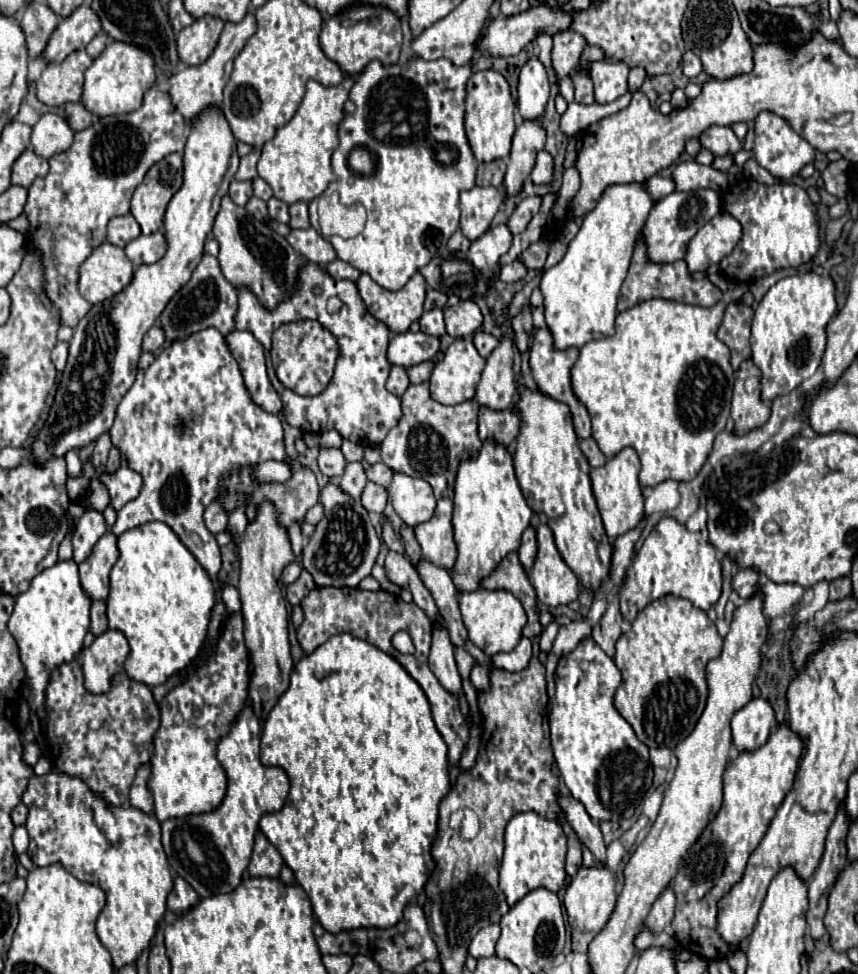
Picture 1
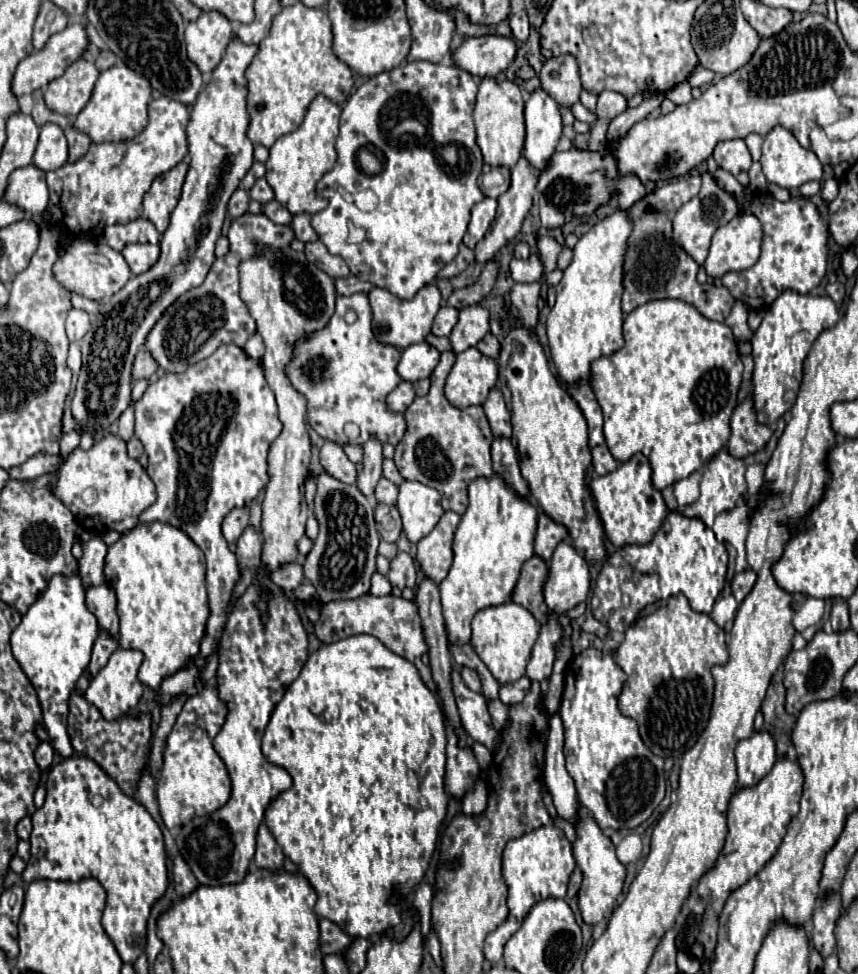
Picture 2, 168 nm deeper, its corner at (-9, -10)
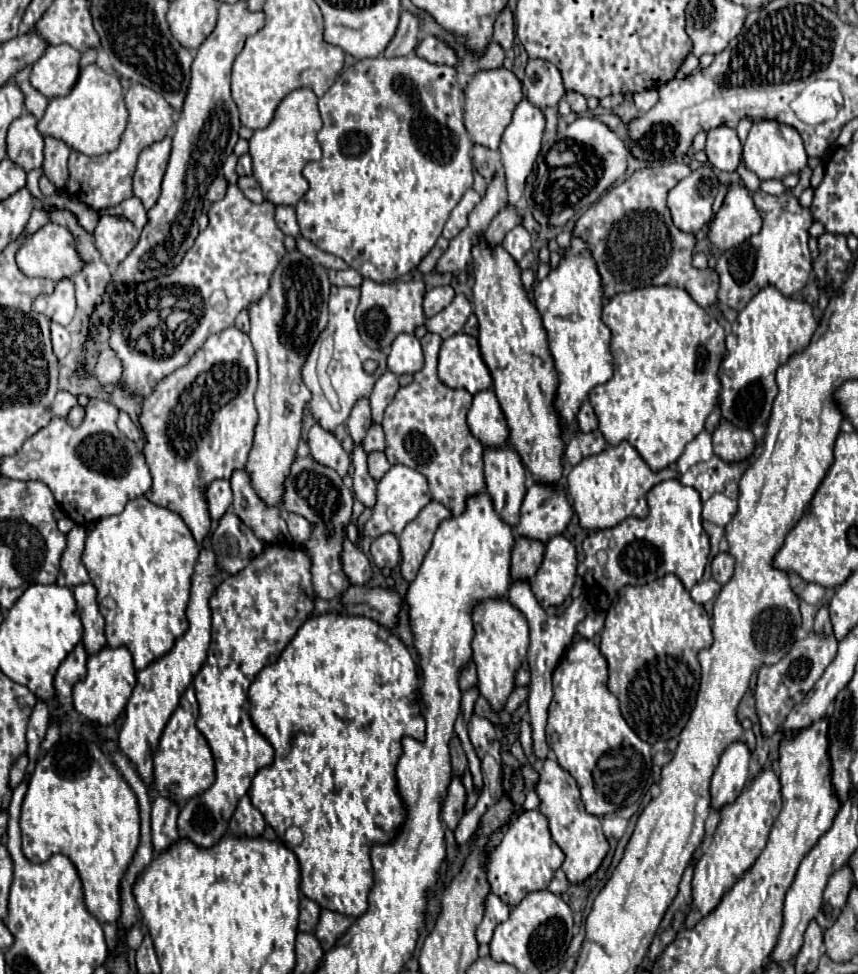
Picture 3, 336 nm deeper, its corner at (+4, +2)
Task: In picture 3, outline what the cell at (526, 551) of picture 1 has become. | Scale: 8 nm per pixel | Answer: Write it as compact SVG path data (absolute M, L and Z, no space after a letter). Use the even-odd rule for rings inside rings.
M533 484L521 506L517 534L547 542L551 534L561 534L571 522L573 510L561 484Z

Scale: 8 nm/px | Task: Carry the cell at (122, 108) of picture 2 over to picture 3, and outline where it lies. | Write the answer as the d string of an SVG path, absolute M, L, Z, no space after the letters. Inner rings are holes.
M97 64L85 66L79 72L79 78L73 90L63 98L51 98L43 118L37 122L37 128L43 136L59 138L67 142L69 148L93 156L105 154L119 146L119 138L127 124L127 108L123 102L123 88L115 74L103 72Z

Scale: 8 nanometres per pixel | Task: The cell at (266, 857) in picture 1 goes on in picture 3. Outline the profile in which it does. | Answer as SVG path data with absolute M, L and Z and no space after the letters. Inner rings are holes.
M243 796L231 816L229 832L233 836L261 836L265 830L265 820L257 808L253 808L249 796Z

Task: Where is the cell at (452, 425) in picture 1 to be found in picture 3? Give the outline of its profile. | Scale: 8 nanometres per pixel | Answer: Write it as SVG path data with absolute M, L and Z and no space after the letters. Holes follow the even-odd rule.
M431 332L421 338L425 366L413 376L409 386L397 390L393 402L385 410L381 426L385 430L385 454L389 462L405 464L425 474L433 500L459 516L471 496L485 492L483 446L473 438L467 426L467 412L471 408L473 396L467 390L445 386L437 376L437 356L441 342L441 336Z

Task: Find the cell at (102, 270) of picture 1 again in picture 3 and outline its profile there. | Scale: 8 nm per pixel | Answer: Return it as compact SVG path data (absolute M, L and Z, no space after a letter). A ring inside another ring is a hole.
M53 222L39 228L35 234L25 234L25 238L15 254L15 262L23 274L41 276L41 278L49 278L49 280L61 280L65 276L71 278L75 272L79 272L83 268L83 260L79 258L79 254L75 250L73 234L67 228L53 224Z

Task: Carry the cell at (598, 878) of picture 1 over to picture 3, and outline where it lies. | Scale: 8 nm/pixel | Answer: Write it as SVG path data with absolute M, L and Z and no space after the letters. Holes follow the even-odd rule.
M545 758L541 762L541 766L537 768L537 772L539 772L539 782L535 784L535 792L541 802L539 810L549 820L551 838L565 854L565 862L563 862L561 870L567 874L569 882L575 882L575 884L583 882L587 876L597 872L597 868L601 866L601 862L609 850L609 842L601 830L601 822L597 816L591 816L585 812L575 778L571 778L571 774L567 774L567 770L563 770L555 762L555 758Z

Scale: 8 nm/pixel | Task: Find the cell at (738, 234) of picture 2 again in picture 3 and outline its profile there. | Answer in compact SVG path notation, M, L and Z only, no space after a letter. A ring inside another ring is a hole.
M741 182L727 186L725 200L711 224L709 242L717 250L733 248L745 242L753 232L761 230L761 214L751 198L751 192Z

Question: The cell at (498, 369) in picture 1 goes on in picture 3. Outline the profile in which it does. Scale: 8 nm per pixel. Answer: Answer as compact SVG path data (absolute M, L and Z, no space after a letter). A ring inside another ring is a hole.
M493 390L475 394L473 406L467 414L467 424L471 434L483 446L507 446L509 426Z

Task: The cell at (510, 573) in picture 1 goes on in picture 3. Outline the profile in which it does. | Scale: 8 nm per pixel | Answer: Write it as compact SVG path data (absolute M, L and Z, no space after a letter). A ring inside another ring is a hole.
M519 538L511 552L511 576L513 580L519 578L533 578L539 562L543 562L543 542L533 538Z

